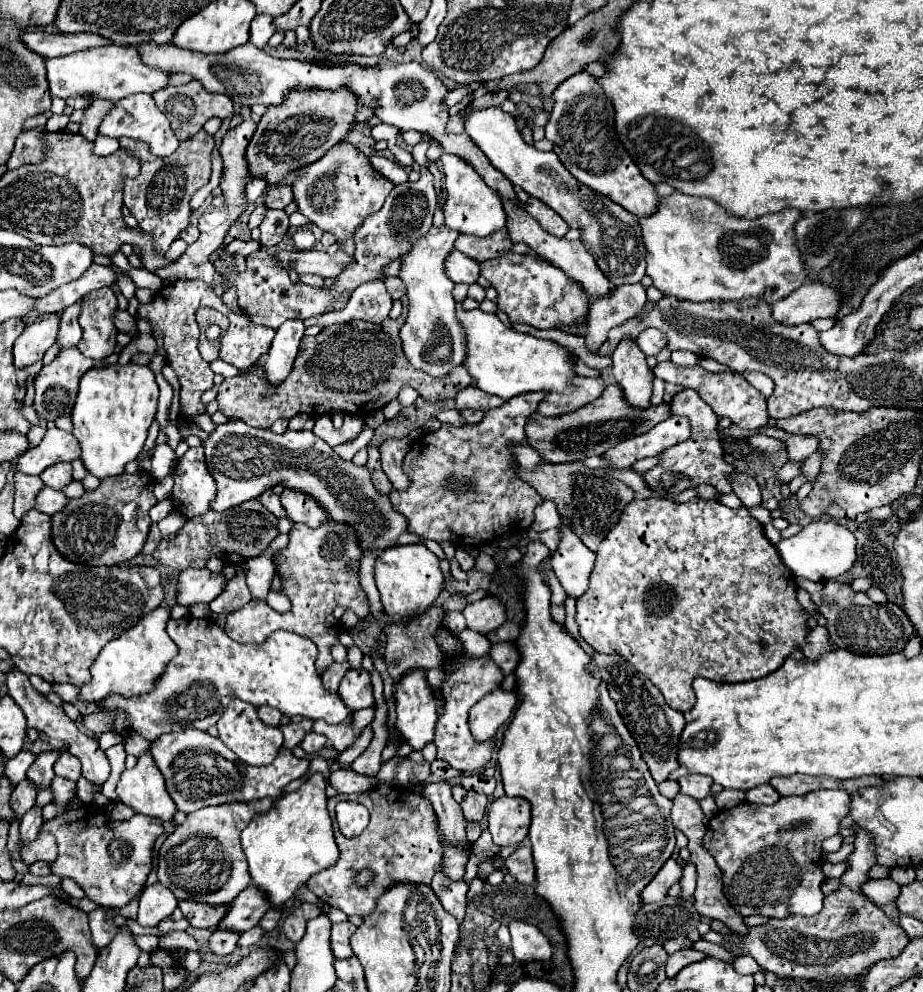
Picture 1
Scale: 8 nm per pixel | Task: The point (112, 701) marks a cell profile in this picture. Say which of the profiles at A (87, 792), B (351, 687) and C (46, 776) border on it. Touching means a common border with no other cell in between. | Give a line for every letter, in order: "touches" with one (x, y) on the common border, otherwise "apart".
A: apart
B: touches (344, 703)
C: apart

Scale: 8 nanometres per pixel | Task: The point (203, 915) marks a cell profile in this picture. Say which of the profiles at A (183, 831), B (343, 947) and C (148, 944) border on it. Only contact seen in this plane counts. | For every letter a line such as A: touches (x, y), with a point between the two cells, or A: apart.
A: touches (202, 904)
B: apart
C: apart

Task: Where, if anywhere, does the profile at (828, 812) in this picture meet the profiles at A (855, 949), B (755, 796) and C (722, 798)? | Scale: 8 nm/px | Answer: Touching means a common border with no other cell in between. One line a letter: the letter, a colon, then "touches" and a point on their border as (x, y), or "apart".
A: touches (800, 914)
B: touches (763, 804)
C: touches (734, 806)

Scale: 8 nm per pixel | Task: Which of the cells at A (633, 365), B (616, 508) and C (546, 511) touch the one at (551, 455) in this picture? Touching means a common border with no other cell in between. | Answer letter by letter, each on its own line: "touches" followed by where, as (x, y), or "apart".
A: touches (628, 401)
B: touches (562, 462)
C: apart

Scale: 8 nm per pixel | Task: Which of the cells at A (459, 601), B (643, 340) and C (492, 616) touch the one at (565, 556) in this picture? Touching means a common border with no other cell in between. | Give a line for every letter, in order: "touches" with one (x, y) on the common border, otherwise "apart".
A: apart
B: apart
C: apart

